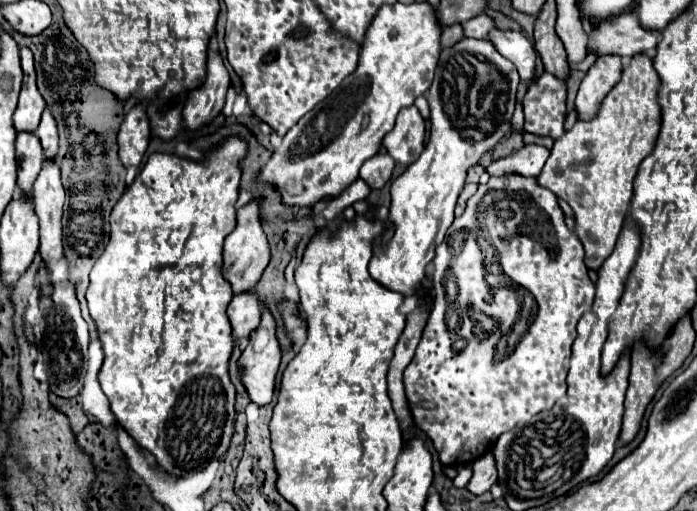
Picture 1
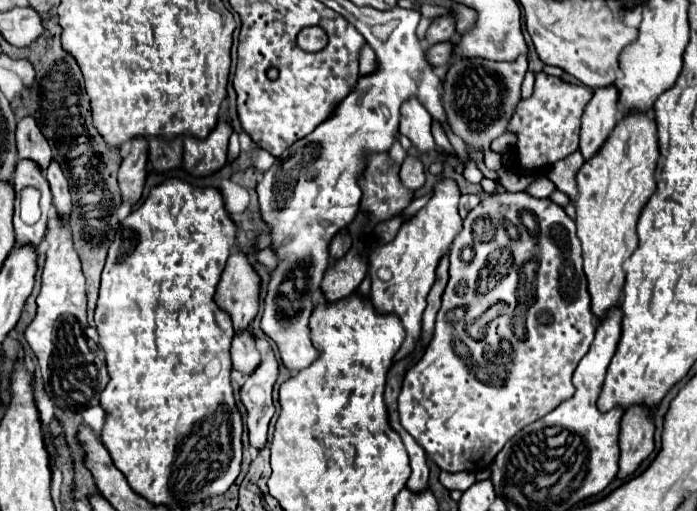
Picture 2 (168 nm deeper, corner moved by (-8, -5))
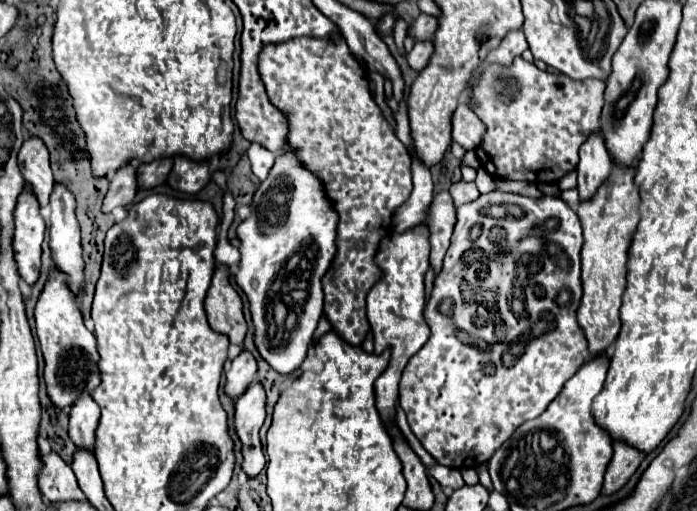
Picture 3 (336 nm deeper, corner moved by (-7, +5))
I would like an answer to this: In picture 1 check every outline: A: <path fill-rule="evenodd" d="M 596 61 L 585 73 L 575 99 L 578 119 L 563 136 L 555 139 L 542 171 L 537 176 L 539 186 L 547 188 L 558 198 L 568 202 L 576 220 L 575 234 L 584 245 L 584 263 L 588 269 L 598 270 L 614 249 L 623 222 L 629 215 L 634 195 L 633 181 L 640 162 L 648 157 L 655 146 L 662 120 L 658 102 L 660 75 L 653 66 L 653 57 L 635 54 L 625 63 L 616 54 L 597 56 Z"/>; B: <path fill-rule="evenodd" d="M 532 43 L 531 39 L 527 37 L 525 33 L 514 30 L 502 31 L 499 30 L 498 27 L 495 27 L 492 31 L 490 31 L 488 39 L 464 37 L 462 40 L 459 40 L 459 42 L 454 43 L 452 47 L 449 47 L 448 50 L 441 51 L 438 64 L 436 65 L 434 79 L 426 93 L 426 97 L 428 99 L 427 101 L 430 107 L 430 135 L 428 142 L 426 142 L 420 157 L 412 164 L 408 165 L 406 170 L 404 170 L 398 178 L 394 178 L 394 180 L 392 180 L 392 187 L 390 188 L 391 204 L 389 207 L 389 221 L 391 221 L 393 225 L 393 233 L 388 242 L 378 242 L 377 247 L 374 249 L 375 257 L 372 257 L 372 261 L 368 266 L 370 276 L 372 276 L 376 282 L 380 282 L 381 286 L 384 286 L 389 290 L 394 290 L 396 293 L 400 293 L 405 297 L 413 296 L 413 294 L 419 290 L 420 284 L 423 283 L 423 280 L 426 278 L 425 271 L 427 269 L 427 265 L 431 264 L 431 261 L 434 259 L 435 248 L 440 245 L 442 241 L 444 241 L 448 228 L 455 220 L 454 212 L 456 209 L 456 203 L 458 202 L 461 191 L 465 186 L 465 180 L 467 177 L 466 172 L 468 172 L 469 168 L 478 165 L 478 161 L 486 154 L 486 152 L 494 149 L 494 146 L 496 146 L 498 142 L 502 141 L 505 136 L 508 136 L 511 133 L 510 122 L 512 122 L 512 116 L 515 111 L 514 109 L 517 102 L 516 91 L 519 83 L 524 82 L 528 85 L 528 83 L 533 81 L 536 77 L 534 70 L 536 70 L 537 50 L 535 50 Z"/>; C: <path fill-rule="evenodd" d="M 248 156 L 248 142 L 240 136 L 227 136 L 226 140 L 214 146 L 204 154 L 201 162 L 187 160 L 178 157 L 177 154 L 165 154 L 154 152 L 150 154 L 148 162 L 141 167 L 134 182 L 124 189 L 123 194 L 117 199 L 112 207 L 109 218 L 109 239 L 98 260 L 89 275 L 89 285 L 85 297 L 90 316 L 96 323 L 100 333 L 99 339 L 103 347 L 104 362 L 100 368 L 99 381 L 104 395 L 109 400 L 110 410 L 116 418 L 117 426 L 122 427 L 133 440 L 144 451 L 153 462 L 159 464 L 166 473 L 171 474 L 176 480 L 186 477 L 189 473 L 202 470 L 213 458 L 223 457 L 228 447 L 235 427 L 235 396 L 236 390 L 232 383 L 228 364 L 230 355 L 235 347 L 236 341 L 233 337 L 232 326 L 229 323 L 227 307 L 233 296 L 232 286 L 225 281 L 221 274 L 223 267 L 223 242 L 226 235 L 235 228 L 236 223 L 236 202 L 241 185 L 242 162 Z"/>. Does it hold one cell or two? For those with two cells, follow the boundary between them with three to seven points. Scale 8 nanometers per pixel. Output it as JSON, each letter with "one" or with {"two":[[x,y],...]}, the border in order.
{"A":{"two":[[624,62],[619,80],[599,102],[592,117],[590,119],[578,119]]},"B":{"two":[[488,39],[515,66],[521,81]]},"C":"one"}

